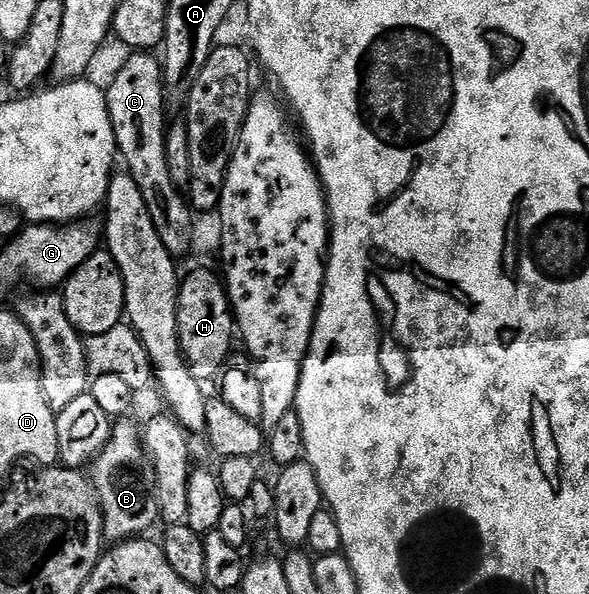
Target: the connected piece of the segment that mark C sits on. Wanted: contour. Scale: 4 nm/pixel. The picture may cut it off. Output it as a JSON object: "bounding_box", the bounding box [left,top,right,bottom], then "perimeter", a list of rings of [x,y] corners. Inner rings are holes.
{"bounding_box":[106,50,193,258],"perimeter":[[[140,50],[132,54],[118,74],[114,84],[106,95],[108,109],[116,135],[116,147],[123,167],[138,184],[142,198],[146,202],[146,210],[150,214],[150,222],[154,222],[154,230],[158,230],[158,238],[162,238],[162,246],[173,258],[181,258],[192,248],[192,216],[193,209],[186,199],[185,193],[174,186],[170,178],[170,166],[166,162],[166,123],[164,124],[164,96],[166,85],[162,79],[162,64],[155,55]]]}

